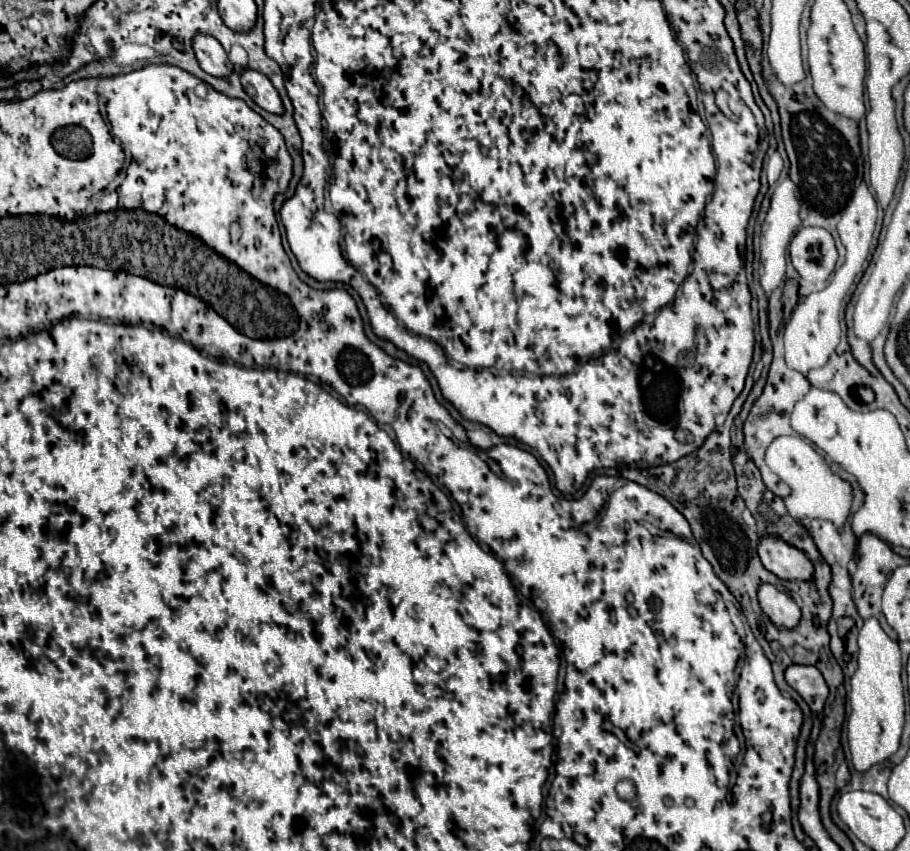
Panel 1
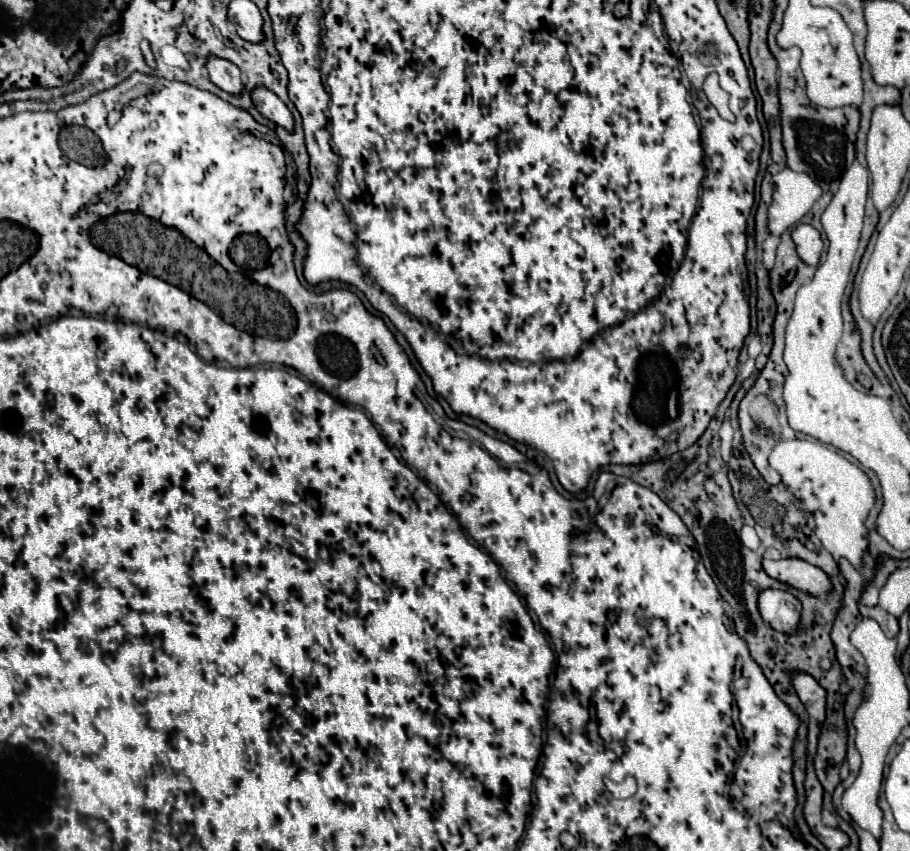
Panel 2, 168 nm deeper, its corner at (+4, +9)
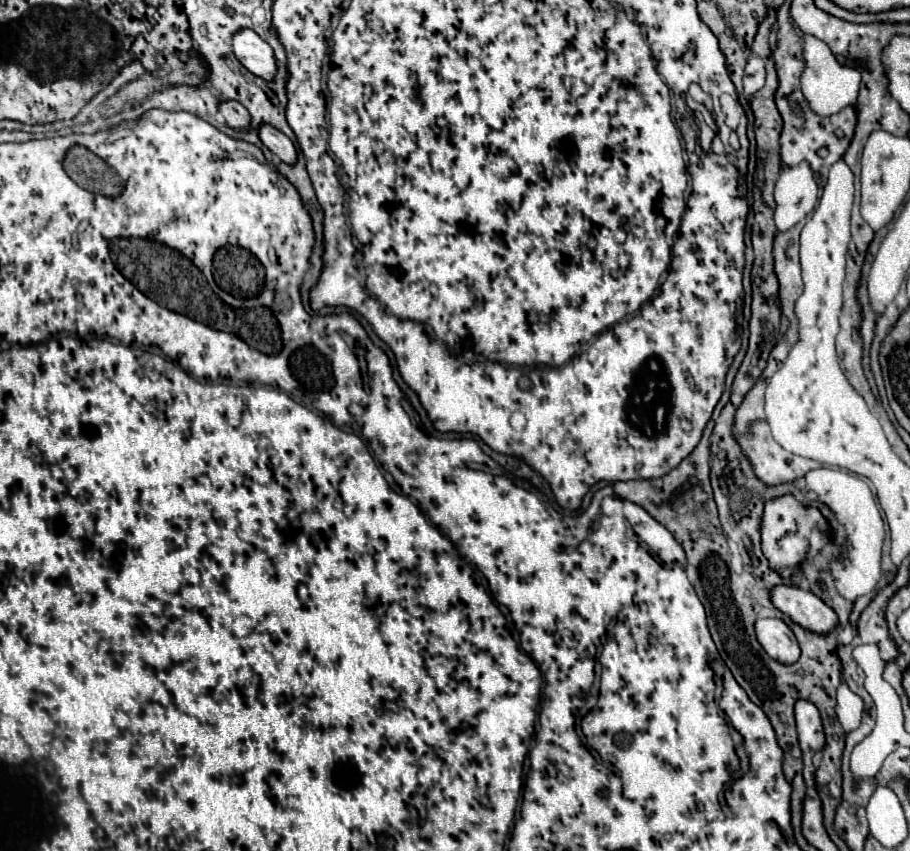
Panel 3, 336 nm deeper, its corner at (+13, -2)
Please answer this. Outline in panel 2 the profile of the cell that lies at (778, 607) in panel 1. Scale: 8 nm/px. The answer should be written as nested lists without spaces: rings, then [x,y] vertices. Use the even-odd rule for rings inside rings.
[[[764,590],[760,592],[760,614],[766,624],[770,624],[776,632],[796,634],[800,624],[800,602],[790,592],[784,590]]]

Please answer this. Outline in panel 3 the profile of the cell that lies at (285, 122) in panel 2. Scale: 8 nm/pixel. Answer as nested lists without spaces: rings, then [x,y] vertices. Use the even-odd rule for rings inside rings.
[[[263,123],[259,127],[259,139],[263,141],[265,147],[269,147],[281,161],[285,163],[295,163],[297,161],[297,151],[291,143],[291,139],[277,131],[277,127],[269,127],[269,123]]]

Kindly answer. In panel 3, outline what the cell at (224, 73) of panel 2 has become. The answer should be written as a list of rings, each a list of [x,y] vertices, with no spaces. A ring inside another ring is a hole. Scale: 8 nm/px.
[[[229,99],[229,101],[221,101],[219,103],[219,113],[225,117],[227,125],[233,127],[233,129],[247,129],[249,127],[249,111],[237,103],[235,99]]]

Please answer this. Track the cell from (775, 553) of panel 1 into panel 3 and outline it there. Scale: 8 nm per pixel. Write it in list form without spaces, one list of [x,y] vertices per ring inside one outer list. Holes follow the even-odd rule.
[[[775,585],[771,589],[773,605],[789,615],[801,627],[815,633],[829,633],[837,625],[835,611],[815,593],[795,585]]]

